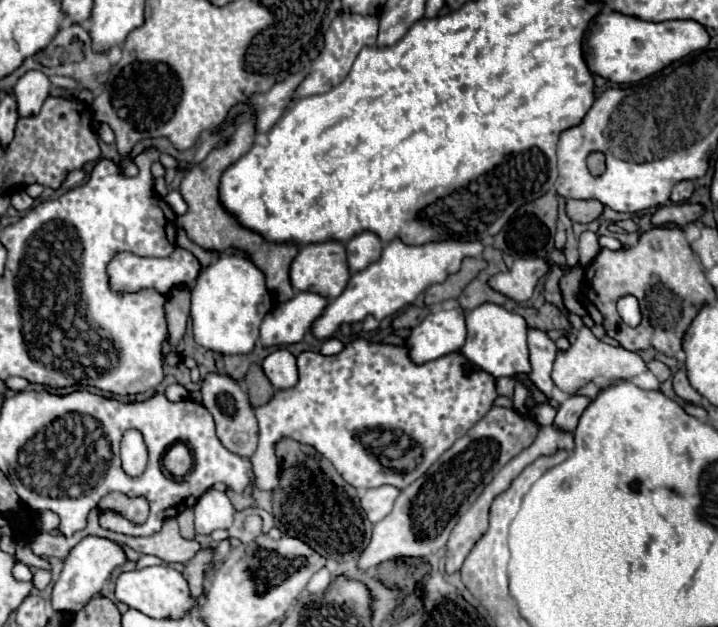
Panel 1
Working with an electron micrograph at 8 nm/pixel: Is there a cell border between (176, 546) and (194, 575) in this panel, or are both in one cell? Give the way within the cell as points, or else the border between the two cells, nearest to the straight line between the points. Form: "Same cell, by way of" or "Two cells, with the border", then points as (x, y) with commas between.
Two cells, with the border (184, 564), (186, 562), (189, 562), (199, 551), (201, 551), (203, 547)

